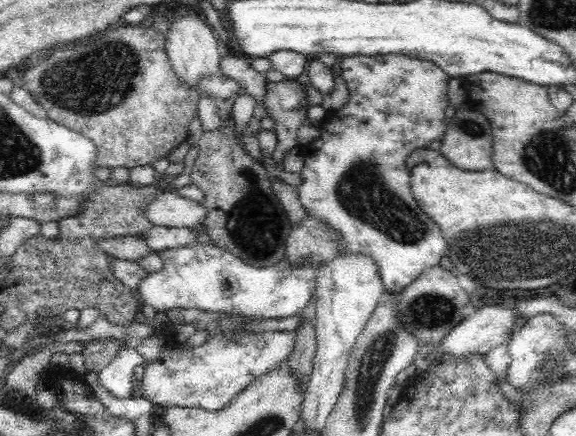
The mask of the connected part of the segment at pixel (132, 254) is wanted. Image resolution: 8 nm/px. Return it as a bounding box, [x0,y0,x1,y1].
[97,236,156,262]

